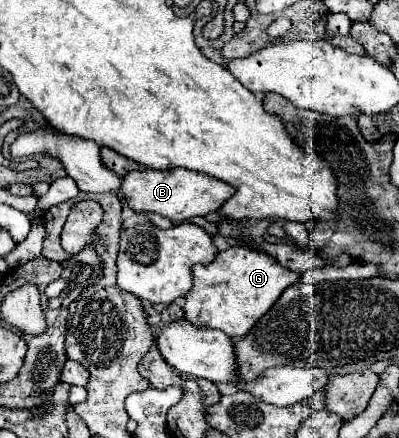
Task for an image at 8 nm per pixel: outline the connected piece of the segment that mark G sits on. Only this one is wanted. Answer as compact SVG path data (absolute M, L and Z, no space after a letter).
M229 247L217 253L209 265L193 267L193 287L185 295L185 319L191 325L221 329L231 339L241 339L279 299L281 291L299 279L297 273L281 267L271 255L249 249Z

